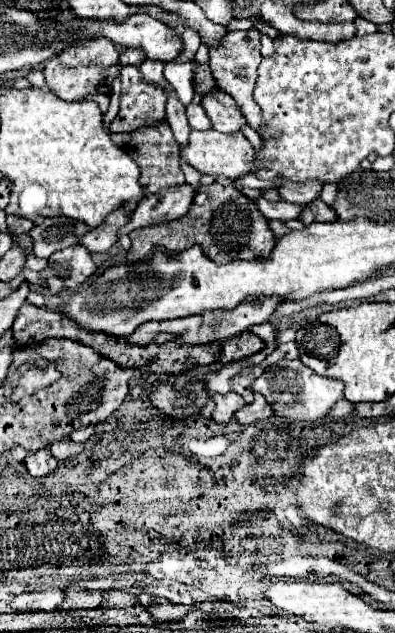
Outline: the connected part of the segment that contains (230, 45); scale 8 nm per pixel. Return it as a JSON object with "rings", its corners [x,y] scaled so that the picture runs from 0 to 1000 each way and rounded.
{"rings":[[[651,46],[577,51],[557,62],[557,68],[542,71],[532,81],[532,109],[537,109],[537,118],[547,125],[552,141],[587,150],[587,156],[597,160],[597,166],[608,169],[613,182],[623,185],[623,191],[638,204],[658,204],[668,197],[668,191],[658,185],[658,169],[638,156],[638,144],[643,144],[648,118],[653,118],[648,109],[653,109],[658,93],[663,93],[663,87],[658,87],[661,55],[663,52]]]}

